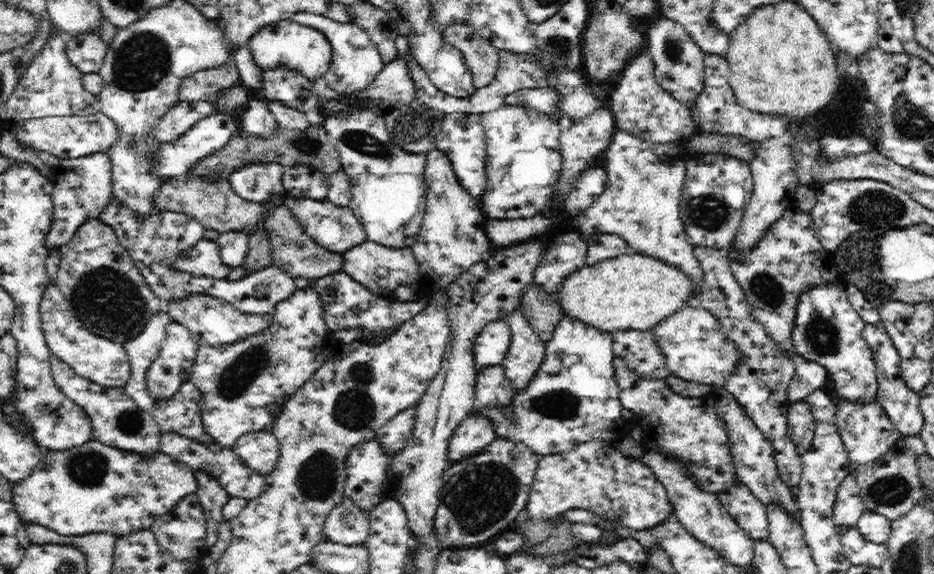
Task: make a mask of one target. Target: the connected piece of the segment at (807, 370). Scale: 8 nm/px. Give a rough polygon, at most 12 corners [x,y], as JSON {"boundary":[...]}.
{"boundary":[[799,359],[788,401],[804,401],[828,380],[828,369]]}

